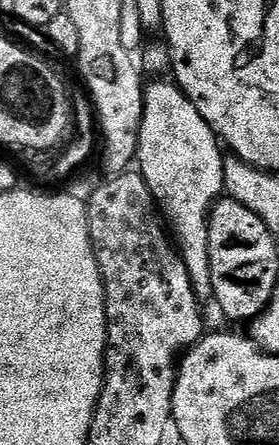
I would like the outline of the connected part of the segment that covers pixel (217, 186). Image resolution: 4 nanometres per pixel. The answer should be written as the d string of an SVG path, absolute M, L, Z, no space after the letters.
M172 81L169 83L152 82L156 83L149 82L144 88L144 116L140 126L138 173L146 181L152 196L156 198L156 206L161 216L170 224L171 238L190 273L190 281L196 287L196 298L208 301L212 299L212 278L208 256L208 215L217 199L225 194L224 161L226 155L219 138L212 132L210 125L202 117L202 113L194 109L194 105L179 85Z

